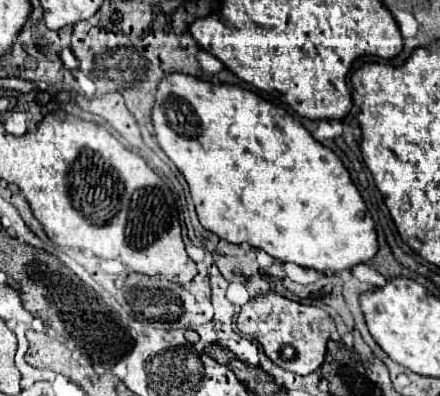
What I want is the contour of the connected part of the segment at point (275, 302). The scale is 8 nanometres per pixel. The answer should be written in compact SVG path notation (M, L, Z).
M267 292L263 296L251 298L241 308L239 318L237 318L237 328L243 334L253 336L263 346L265 354L277 366L305 376L305 374L315 372L321 366L325 358L327 340L335 324L331 316L317 306L303 306L285 296L279 296L277 292Z

